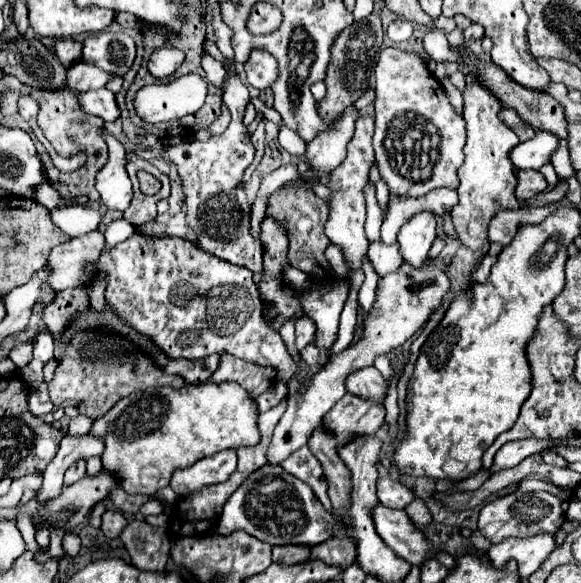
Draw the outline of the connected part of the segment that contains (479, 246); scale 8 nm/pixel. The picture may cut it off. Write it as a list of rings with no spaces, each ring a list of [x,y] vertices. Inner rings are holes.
[[[473,72],[465,76],[465,84],[467,86],[463,90],[463,118],[467,120],[467,144],[465,162],[459,168],[459,204],[453,208],[453,224],[463,246],[471,250],[485,250],[489,246],[487,228],[493,216],[499,210],[521,208],[519,200],[515,198],[517,178],[509,160],[509,152],[513,150],[513,146],[519,144],[519,138],[499,118],[499,112],[503,108],[501,100],[493,92],[489,92]]]

